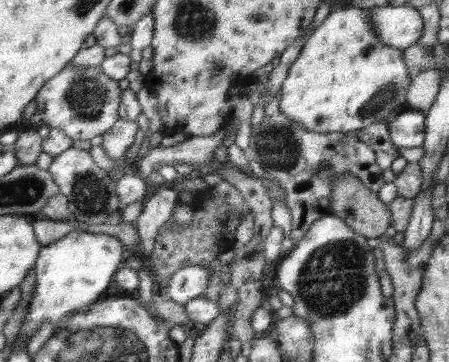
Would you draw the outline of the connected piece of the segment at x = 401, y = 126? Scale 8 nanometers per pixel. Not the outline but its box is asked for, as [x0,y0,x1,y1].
[389,109,426,147]

